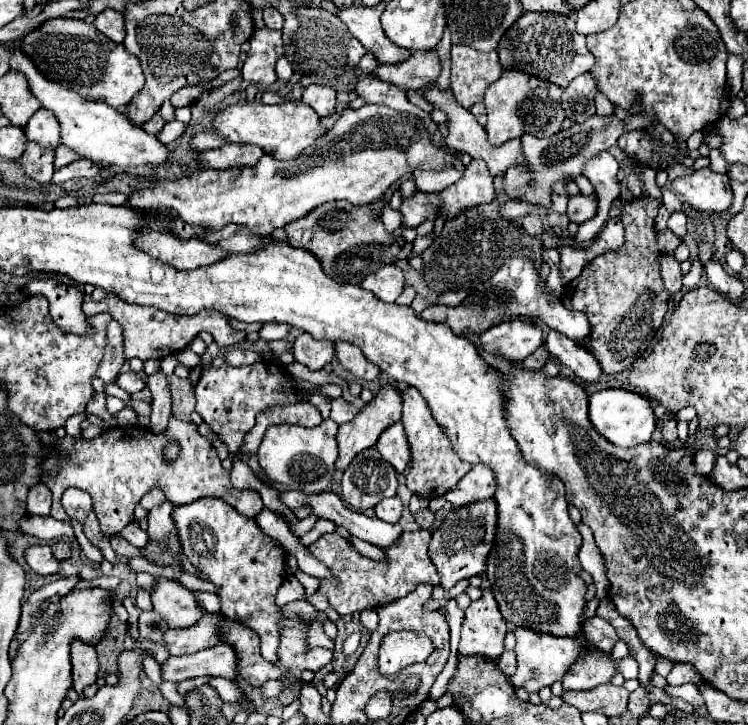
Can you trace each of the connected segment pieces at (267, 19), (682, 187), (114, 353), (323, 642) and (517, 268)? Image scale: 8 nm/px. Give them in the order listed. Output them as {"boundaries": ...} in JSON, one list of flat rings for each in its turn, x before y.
{"boundaries":[[[266,7,264,9,264,23,270,29,282,29,282,13,276,7]],[[700,169,694,171,688,177,678,177,672,181,672,189,682,195,682,199,692,205,698,211,726,211,732,205,732,187,730,187,730,179,728,175,720,175,714,173,712,169]],[[110,321,108,323,108,345,104,351,104,359,100,363,98,369,98,377,104,383,112,383,114,377,120,373,122,365,124,365,124,335,122,335,122,325,118,325,118,321]],[[320,623,310,625,310,629,306,633,306,643,308,643,308,647,323,647,330,650,335,648,335,644,324,633,323,626]],[[508,257,504,265,480,287,476,287,460,305,432,305,422,311,426,321,448,323,456,335,480,335,496,323,512,321,514,317,536,317,542,319,550,329,566,335,568,339,576,341,578,345,586,345,590,325,584,313,570,311,562,305,558,297,552,295,550,287,540,281,540,273,536,271,534,263,528,257]]]}

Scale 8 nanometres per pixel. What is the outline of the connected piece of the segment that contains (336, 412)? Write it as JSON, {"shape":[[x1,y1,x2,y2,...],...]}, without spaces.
{"shape":[[342,397,330,399,330,419,336,421,338,425,342,425,346,421,352,421,352,417,354,417,356,411,358,411,358,407,352,405,352,403,348,403,348,401,344,401]]}

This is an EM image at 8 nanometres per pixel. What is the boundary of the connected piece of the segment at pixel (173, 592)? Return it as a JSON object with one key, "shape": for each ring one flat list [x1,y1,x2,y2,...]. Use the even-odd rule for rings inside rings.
{"shape":[[156,577,152,585,152,605,166,617,170,629,184,629,196,625,202,611,198,609,192,591,168,577]]}

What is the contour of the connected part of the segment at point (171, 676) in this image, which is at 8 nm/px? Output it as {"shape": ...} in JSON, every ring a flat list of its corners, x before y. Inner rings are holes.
{"shape":[[222,643,192,655,178,655,170,657,162,665,162,677,164,681,180,683,184,679,192,677,232,677,238,679,238,663,240,657,236,649],[224,673,236,673,236,675,224,675]]}

